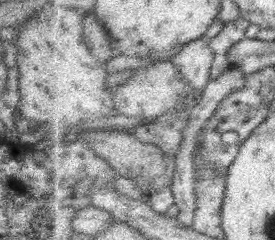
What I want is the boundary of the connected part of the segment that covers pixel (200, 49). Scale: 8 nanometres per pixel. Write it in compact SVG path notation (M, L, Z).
M206 39L191 42L188 47L178 53L172 53L170 58L188 81L199 92L204 92L213 80L213 67L217 53L208 45Z

